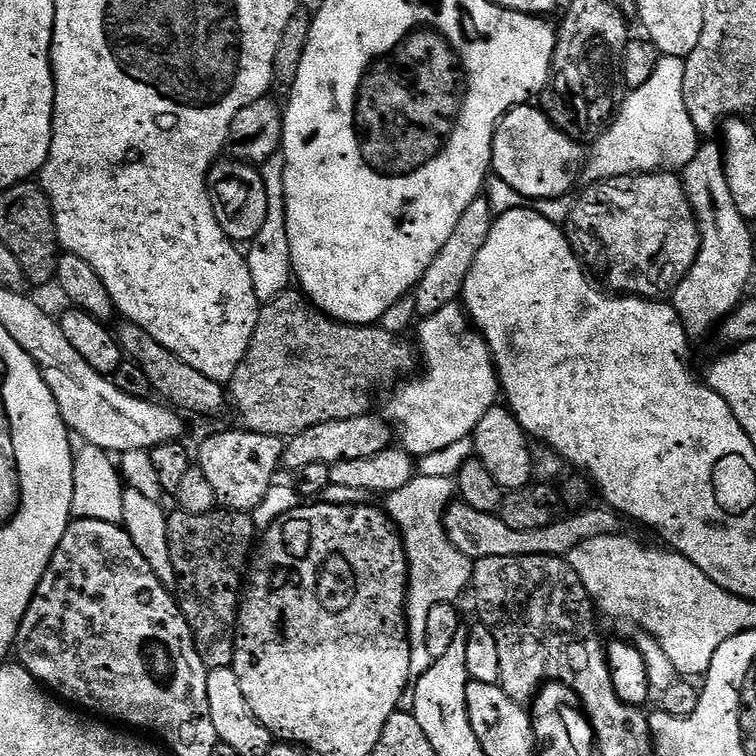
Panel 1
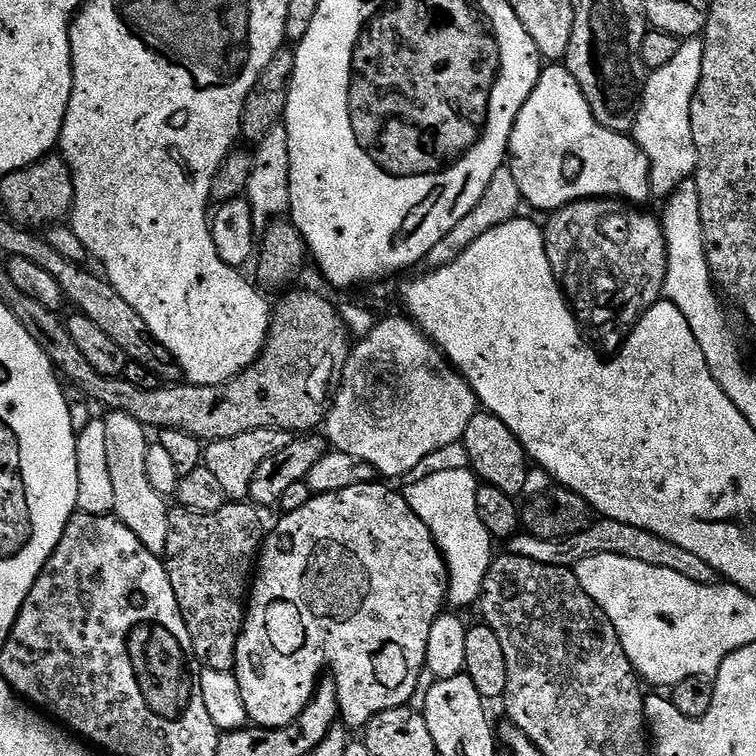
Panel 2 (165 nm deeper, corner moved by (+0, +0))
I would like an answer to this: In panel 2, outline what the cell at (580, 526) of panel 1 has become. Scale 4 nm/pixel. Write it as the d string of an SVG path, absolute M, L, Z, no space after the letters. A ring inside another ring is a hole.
M597 519L589 528L582 530L582 534L574 534L567 540L543 540L537 536L517 534L507 541L506 548L514 556L556 567L572 568L578 561L594 554L618 554L622 558L634 558L634 562L646 562L646 566L674 570L674 574L682 574L682 578L690 578L690 582L715 584L718 580L715 570L702 562L698 554L690 554L690 550L682 550L682 546L674 546L674 542L666 542L666 538L658 534L650 534L638 526L630 526L617 520Z

